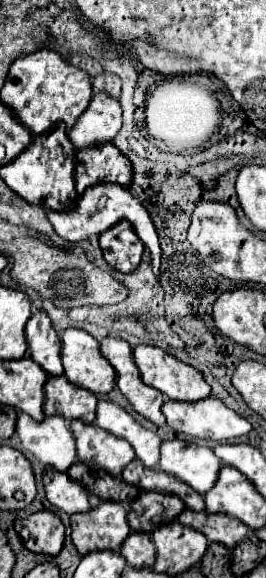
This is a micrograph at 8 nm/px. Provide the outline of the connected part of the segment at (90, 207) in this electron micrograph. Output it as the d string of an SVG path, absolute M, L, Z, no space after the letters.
M96 184L96 186L90 186L84 194L80 194L74 204L72 204L72 210L48 210L48 220L50 224L54 226L54 230L70 240L70 242L78 242L78 240L88 240L90 236L100 236L104 230L108 230L110 226L118 224L120 220L128 220L136 234L140 236L140 240L144 242L146 248L150 248L150 254L152 254L152 266L154 270L160 268L160 242L158 242L158 234L156 234L156 228L152 224L152 218L148 214L148 210L140 204L140 200L124 186L116 186L116 184Z

